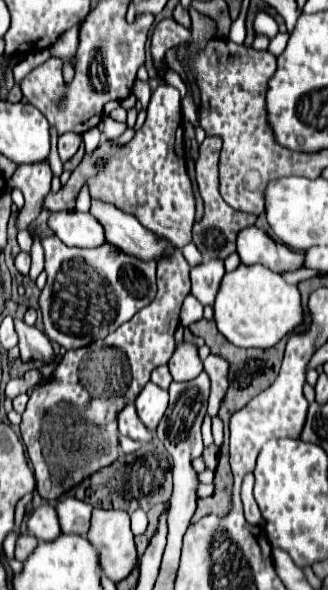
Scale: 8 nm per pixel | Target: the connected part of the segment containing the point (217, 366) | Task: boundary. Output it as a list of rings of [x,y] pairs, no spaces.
[[[208,355],[204,361],[204,371],[210,377],[210,397],[208,397],[208,415],[214,417],[218,415],[220,403],[226,395],[228,389],[228,363],[222,357],[216,355]]]

